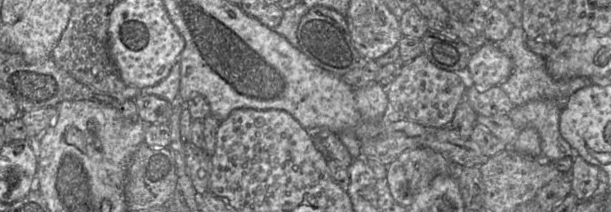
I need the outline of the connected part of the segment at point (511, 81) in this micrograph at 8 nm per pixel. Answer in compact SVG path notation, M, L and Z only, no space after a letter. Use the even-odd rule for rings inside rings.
M513 26L509 35L497 43L498 48L512 61L512 72L509 78L498 85L509 97L514 106L521 106L533 100L553 99L563 103L576 91L591 85L589 78L554 80L546 69L546 59L536 55L526 46L527 35L522 26Z

